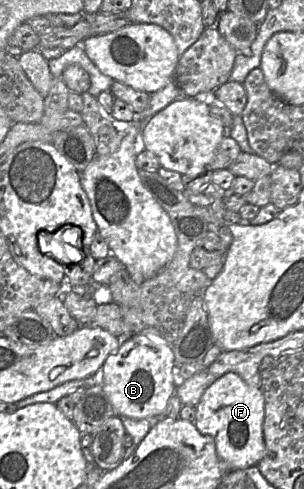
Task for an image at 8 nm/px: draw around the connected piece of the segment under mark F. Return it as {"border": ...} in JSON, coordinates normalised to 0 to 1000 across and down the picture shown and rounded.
{"border":[[[750,761],[678,793],[641,834],[638,869],[661,888],[704,896],[714,928],[743,957],[753,961],[809,959],[842,953],[865,937],[872,928],[865,898],[868,810],[855,793],[822,789],[783,765]]]}

